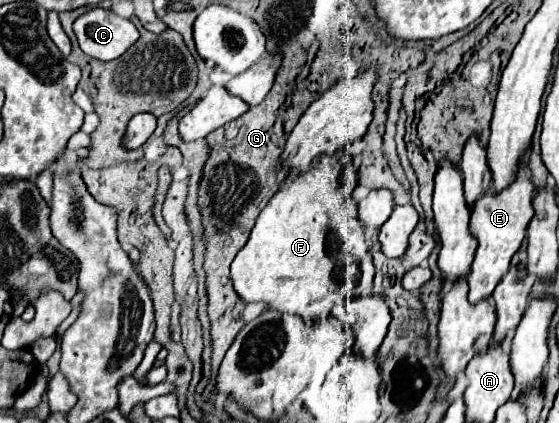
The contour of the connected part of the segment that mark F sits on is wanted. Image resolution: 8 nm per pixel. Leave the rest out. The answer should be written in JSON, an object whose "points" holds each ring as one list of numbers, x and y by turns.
{"points":[[347,148,333,156,321,156,309,172,287,180,269,200,267,208,261,210,249,242,237,252,231,264,231,278,235,292,241,300,265,302,269,308,279,312,299,314,307,320,321,320,329,316,341,298,357,298,369,294,373,288,375,266,365,240,363,224,357,218,357,202,351,200,353,188,343,188,343,158,351,160]]}

